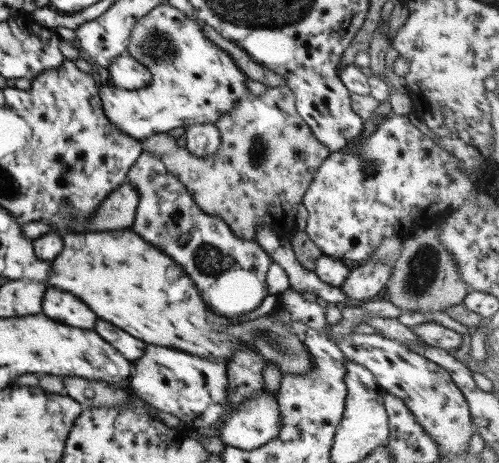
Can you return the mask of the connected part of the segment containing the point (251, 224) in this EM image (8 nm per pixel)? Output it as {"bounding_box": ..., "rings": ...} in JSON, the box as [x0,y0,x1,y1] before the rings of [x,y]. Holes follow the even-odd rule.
{"bounding_box":[139,83,330,242],"rings":[[[285,83],[281,86],[275,87],[267,87],[267,90],[263,92],[263,94],[259,94],[258,96],[253,95],[252,93],[247,92],[247,96],[243,96],[233,104],[233,109],[227,110],[227,112],[221,114],[219,119],[214,123],[218,128],[222,129],[221,136],[221,144],[219,144],[219,148],[215,150],[215,152],[211,153],[210,156],[197,157],[193,154],[190,154],[184,147],[180,147],[175,143],[175,139],[173,139],[168,133],[155,133],[153,135],[149,135],[149,137],[143,137],[143,139],[139,139],[139,143],[141,144],[142,151],[147,151],[153,156],[159,158],[165,168],[167,168],[181,183],[183,183],[183,187],[187,189],[187,193],[191,195],[192,201],[195,205],[198,206],[198,209],[202,211],[202,213],[210,214],[211,216],[219,217],[222,221],[227,223],[227,226],[231,229],[232,235],[237,237],[238,239],[243,239],[244,241],[255,241],[256,242],[256,233],[262,227],[266,226],[278,239],[290,242],[294,235],[296,234],[296,207],[297,205],[302,205],[302,197],[303,193],[305,193],[305,189],[317,168],[321,165],[321,162],[329,156],[330,152],[327,146],[323,145],[320,141],[315,139],[315,136],[311,133],[309,127],[307,127],[307,123],[297,115],[297,111],[295,111],[295,95],[291,93],[291,89],[287,87]],[[294,155],[298,155],[299,158],[295,159]]]}

